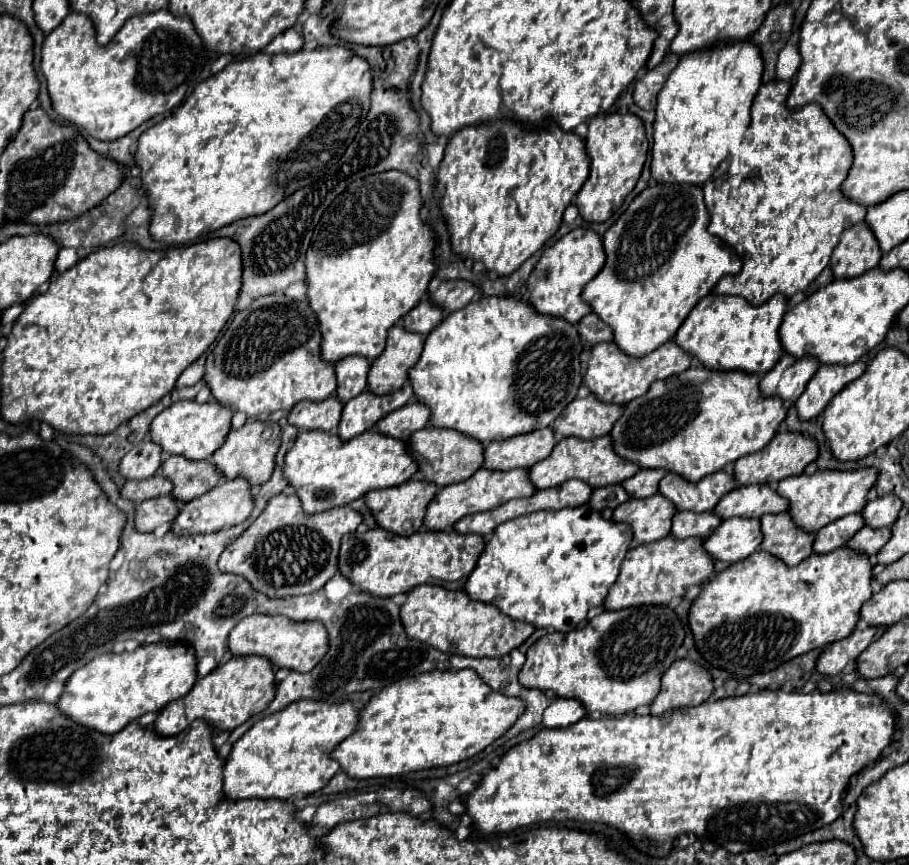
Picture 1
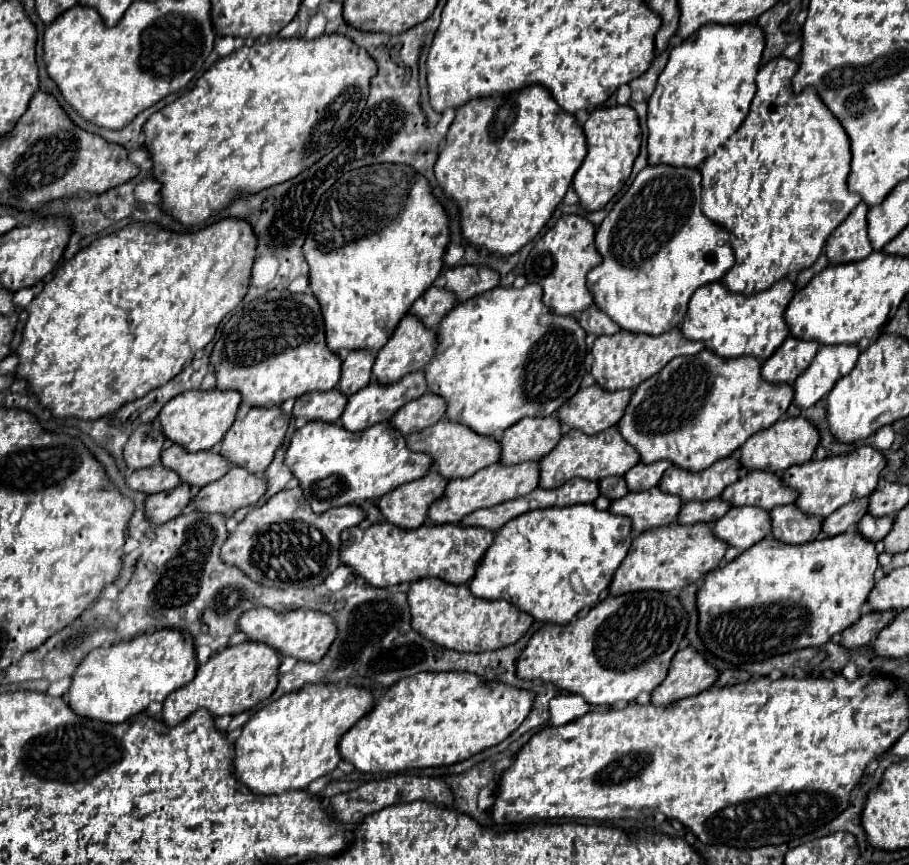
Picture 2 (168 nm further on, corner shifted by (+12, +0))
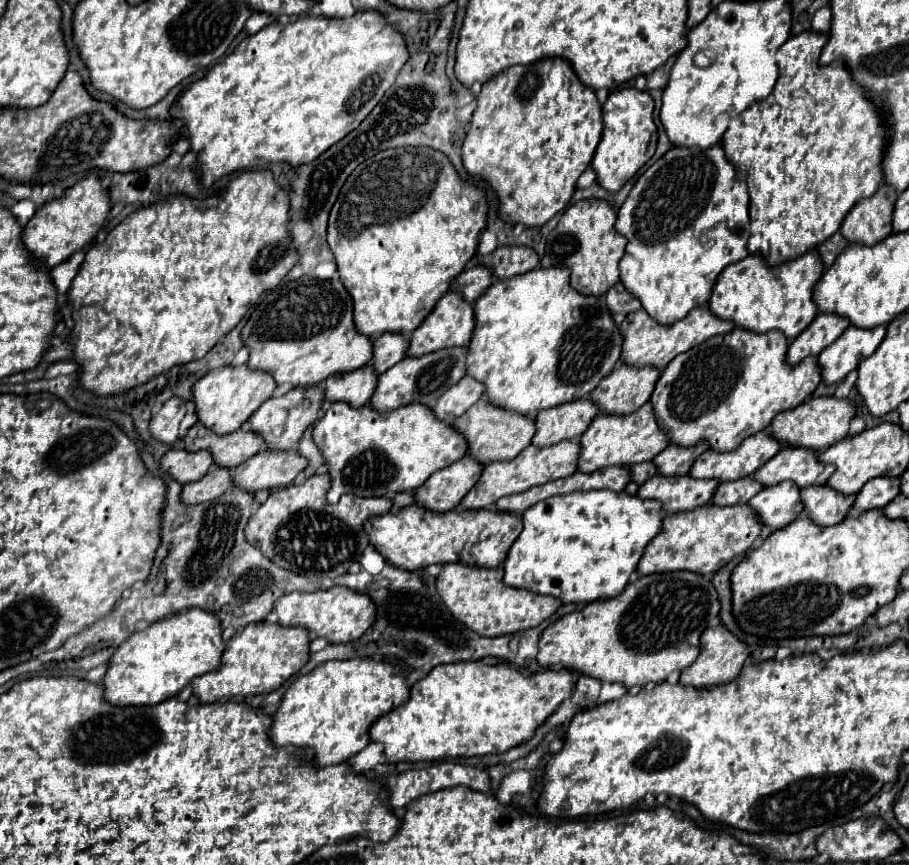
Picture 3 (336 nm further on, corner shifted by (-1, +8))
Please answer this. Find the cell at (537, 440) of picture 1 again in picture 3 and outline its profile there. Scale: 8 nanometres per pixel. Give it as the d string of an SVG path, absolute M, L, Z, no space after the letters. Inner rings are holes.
M577 399L541 411L537 415L537 433L533 437L533 445L545 447L581 437L597 413L599 409L595 409L591 399Z

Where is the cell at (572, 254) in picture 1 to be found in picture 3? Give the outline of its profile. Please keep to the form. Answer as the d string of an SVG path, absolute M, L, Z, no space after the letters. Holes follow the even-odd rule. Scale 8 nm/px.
M585 199L571 205L547 237L547 255L553 265L571 269L571 285L583 295L605 295L619 281L619 259L625 253L627 239L615 231L615 209L601 199Z

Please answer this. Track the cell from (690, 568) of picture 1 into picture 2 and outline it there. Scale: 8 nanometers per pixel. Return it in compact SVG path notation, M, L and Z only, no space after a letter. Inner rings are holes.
M670 523L662 529L650 529L640 533L632 545L630 553L626 553L622 565L618 567L618 573L614 573L614 581L610 583L608 593L610 595L622 595L622 593L636 593L636 591L664 591L664 593L678 593L686 585L702 579L706 573L718 567L718 561L726 553L726 545L718 541L710 531L710 525L698 523L698 525L676 525ZM658 531L662 531L664 545L658 543Z

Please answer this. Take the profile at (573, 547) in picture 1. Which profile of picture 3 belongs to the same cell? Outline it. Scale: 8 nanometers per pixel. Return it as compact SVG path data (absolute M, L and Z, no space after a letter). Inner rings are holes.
M607 489L555 495L523 513L523 531L509 549L509 555L503 563L503 581L511 587L557 597L563 603L591 603L597 599L609 599L625 589L647 543L661 529L661 501L655 499L641 499L625 491L617 493Z

